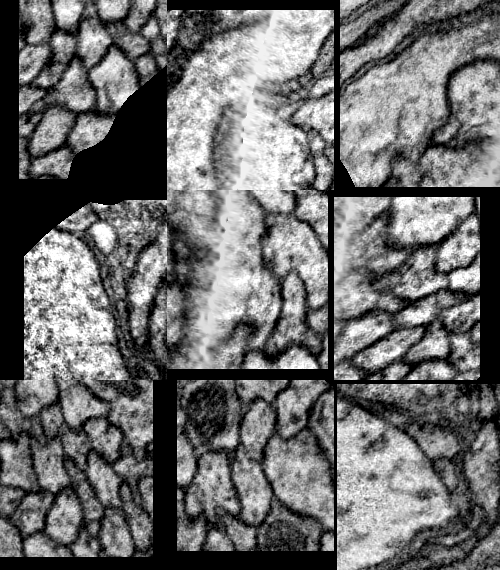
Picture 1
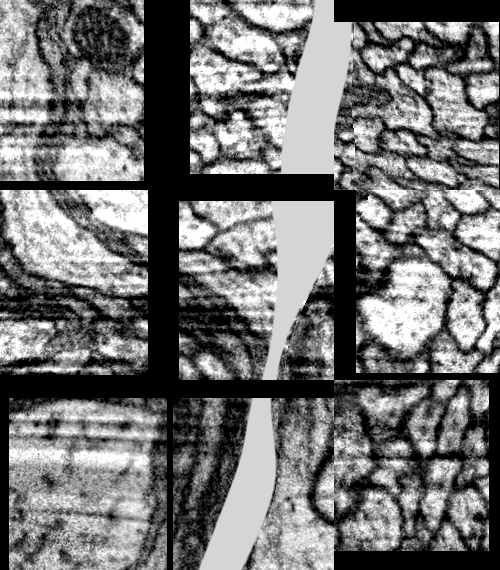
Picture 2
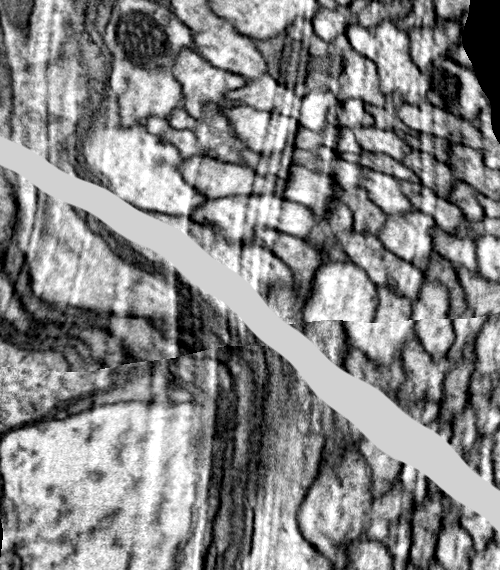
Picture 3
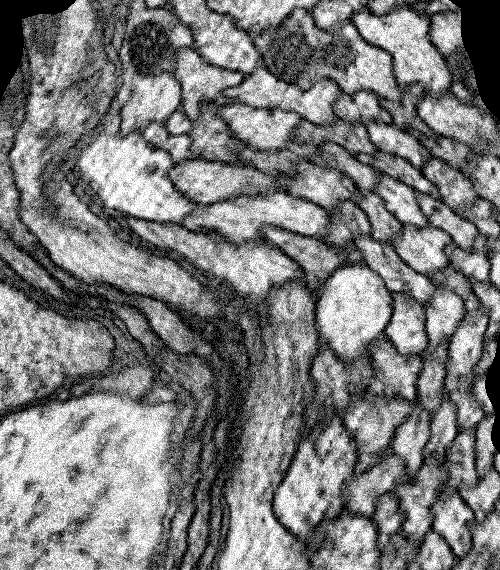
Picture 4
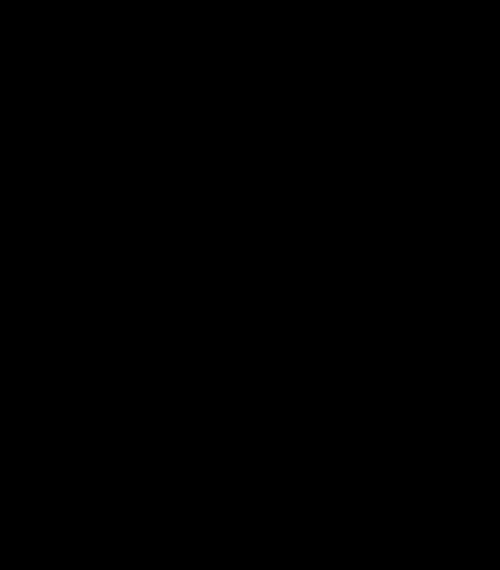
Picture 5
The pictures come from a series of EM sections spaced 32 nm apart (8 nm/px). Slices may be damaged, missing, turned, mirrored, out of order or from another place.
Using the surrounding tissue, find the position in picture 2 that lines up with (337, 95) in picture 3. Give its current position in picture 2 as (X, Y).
(386, 122)

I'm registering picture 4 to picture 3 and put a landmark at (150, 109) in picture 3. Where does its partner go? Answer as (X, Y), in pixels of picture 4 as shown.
(150, 117)

